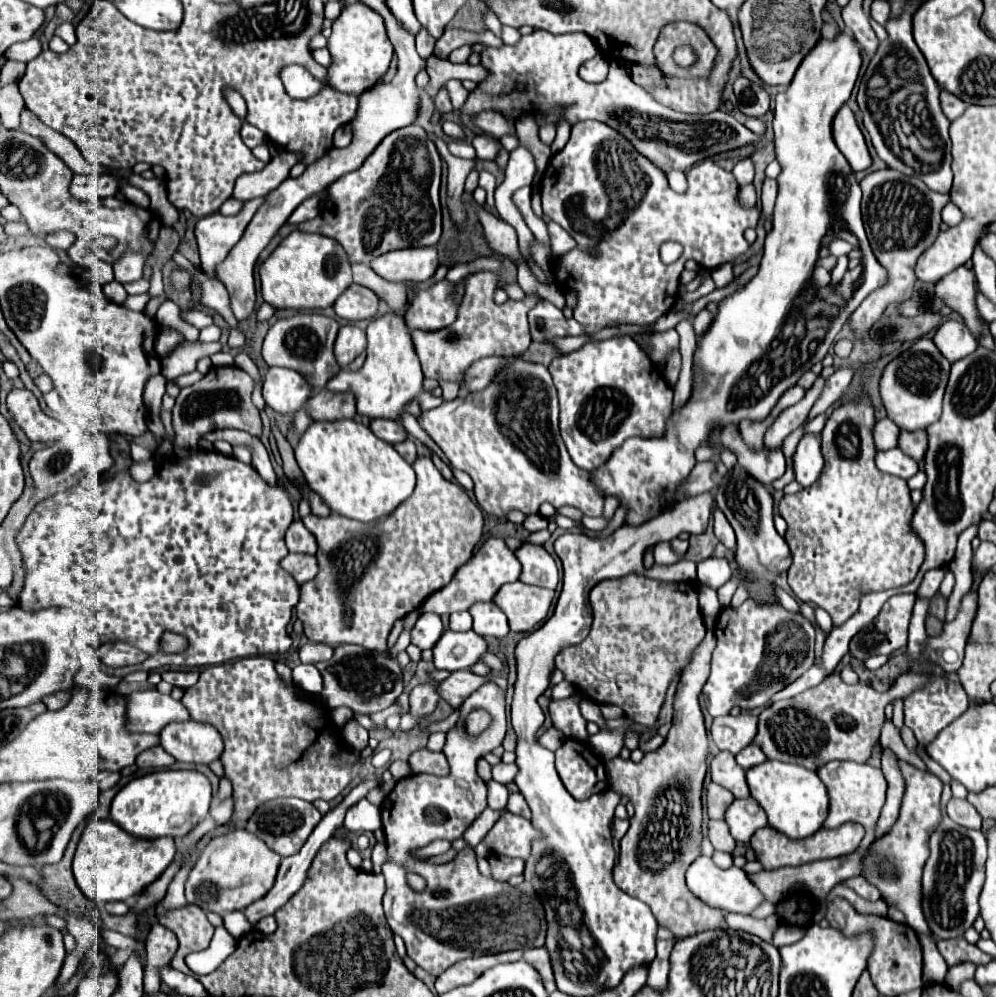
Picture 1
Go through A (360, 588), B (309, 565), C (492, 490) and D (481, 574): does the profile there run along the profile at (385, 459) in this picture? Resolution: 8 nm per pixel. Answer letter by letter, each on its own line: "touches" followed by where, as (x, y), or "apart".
A: touches (400, 502)
B: apart
C: apart
D: apart

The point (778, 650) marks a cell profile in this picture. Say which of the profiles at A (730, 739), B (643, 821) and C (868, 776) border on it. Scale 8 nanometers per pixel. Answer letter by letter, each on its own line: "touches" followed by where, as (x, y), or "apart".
A: touches (721, 715)
B: touches (710, 660)
C: apart

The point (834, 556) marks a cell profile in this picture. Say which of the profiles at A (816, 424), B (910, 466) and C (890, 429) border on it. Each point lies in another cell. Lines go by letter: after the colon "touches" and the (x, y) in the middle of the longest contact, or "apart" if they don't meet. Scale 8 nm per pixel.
A: touches (824, 424)
B: touches (885, 471)
C: touches (873, 437)

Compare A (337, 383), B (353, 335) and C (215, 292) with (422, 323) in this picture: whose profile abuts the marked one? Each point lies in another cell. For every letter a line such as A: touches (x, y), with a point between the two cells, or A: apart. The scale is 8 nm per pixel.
A: touches (405, 322)
B: apart
C: apart

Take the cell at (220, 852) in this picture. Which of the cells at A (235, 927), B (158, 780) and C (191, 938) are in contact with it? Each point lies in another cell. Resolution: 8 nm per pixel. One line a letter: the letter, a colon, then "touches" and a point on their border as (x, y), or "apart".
A: touches (231, 911)
B: apart
C: touches (199, 906)

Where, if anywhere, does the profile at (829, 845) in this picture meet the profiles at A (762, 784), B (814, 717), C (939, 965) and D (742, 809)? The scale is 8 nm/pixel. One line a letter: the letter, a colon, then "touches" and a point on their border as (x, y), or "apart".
A: touches (791, 837)
B: apart
C: apart
D: touches (755, 831)

